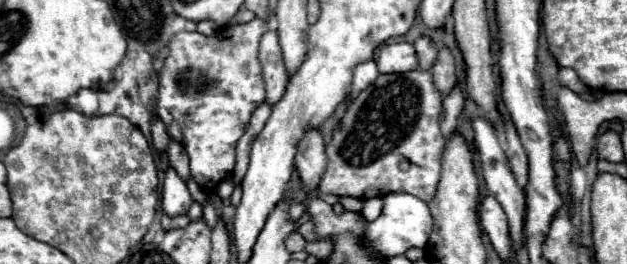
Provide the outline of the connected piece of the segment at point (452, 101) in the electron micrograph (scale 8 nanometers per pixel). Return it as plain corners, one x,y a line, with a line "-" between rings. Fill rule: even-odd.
456,83
452,87
452,91
444,97
444,103
442,103
442,113
440,113
440,127
442,127
442,133
450,133
450,129
456,129
456,119
462,111
462,105
464,105
464,97
462,97
462,91
460,91
460,85

